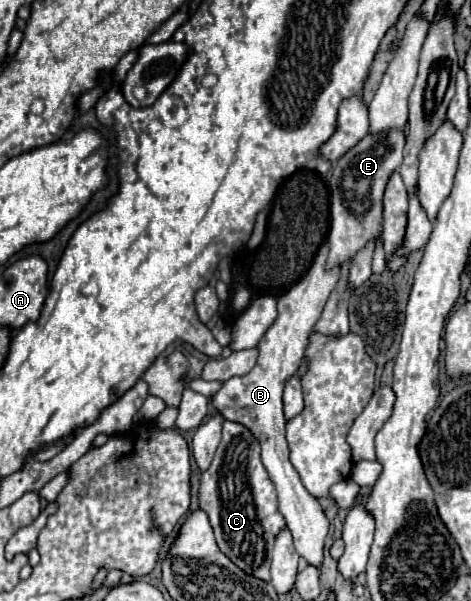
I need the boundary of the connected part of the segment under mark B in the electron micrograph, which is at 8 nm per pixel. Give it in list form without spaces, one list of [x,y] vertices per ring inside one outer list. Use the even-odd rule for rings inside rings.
[[[328,241],[322,243],[318,249],[318,255],[314,257],[314,263],[310,265],[310,271],[294,285],[290,291],[286,291],[278,299],[278,317],[272,323],[272,327],[266,331],[262,341],[258,343],[258,361],[254,369],[244,377],[232,377],[224,381],[222,389],[212,397],[214,407],[222,413],[224,419],[234,421],[250,429],[250,433],[260,441],[262,447],[262,463],[270,475],[270,481],[276,487],[280,513],[286,519],[288,529],[294,537],[294,547],[300,557],[308,561],[308,565],[320,569],[324,561],[324,541],[328,535],[328,519],[318,503],[316,497],[312,497],[302,481],[298,471],[294,471],[290,457],[288,457],[288,445],[286,445],[286,419],[282,413],[282,389],[288,377],[292,377],[298,367],[300,359],[304,355],[304,349],[308,345],[308,337],[314,331],[316,321],[322,315],[322,309],[326,305],[326,299],[330,297],[332,289],[336,287],[340,279],[340,267],[326,269],[326,257],[328,257]]]

